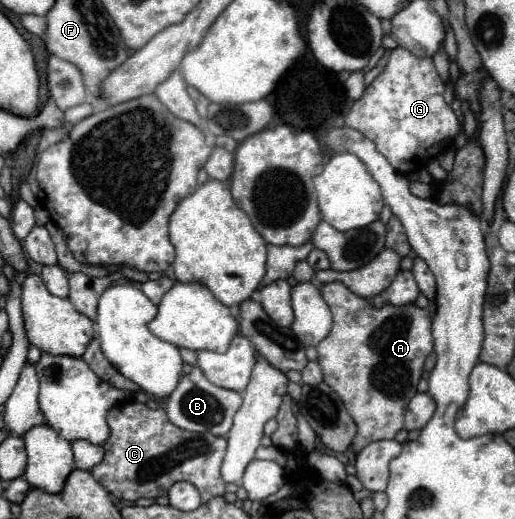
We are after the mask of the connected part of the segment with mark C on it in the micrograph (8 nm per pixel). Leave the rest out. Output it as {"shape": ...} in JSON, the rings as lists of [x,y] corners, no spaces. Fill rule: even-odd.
{"shape":[[[135,401],[115,405],[109,411],[107,421],[111,437],[103,445],[103,461],[91,469],[91,475],[111,495],[125,501],[137,501],[141,497],[157,499],[167,495],[169,487],[177,481],[193,483],[203,501],[225,493],[225,483],[219,473],[227,447],[225,437],[181,431],[167,419],[163,409],[149,409],[145,403]]]}

